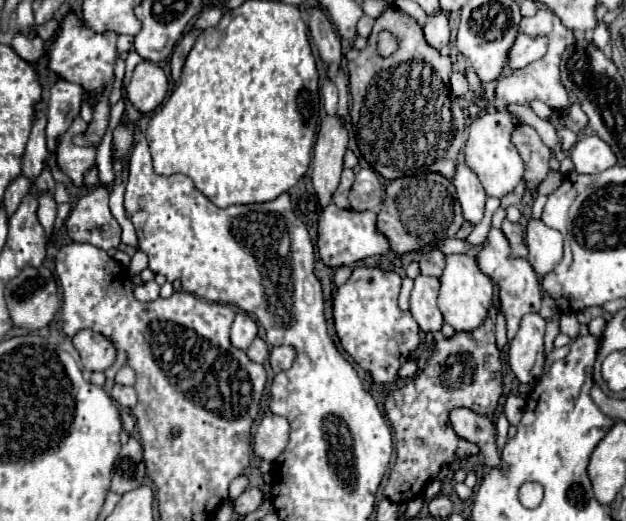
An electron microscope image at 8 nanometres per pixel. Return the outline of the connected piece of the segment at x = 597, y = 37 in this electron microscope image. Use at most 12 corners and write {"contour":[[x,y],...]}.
{"contour":[[602,21],[592,31],[592,41],[602,51],[608,47],[610,35]]}

